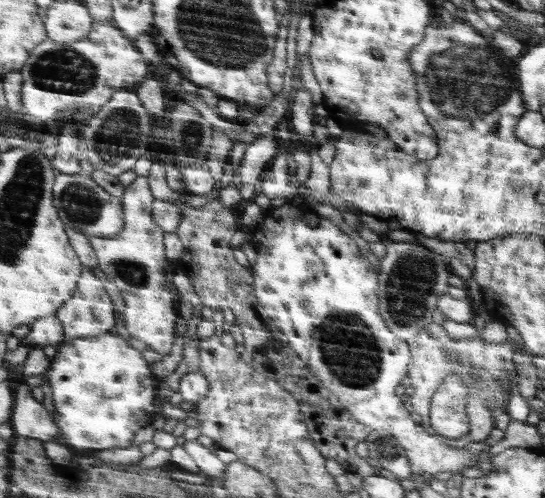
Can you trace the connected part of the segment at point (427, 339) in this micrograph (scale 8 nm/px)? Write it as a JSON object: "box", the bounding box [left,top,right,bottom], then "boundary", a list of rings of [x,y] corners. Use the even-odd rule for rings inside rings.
{"box":[408,322,528,449],"boundary":[[[433,322],[430,326],[426,326],[423,331],[417,334],[415,339],[409,342],[408,346],[411,348],[412,352],[412,363],[410,363],[409,379],[411,379],[411,386],[413,389],[415,389],[413,394],[408,398],[409,403],[411,403],[413,406],[413,411],[421,416],[421,423],[422,426],[425,427],[425,431],[428,431],[430,434],[438,437],[437,433],[432,429],[430,418],[433,394],[435,394],[437,389],[443,385],[445,378],[448,378],[449,376],[461,376],[470,387],[470,394],[466,406],[468,420],[470,423],[469,434],[457,439],[440,436],[438,437],[438,440],[445,445],[449,445],[457,449],[462,449],[462,447],[466,447],[466,445],[471,445],[472,443],[488,440],[491,430],[495,428],[495,423],[492,422],[494,417],[492,417],[492,411],[490,411],[488,407],[491,404],[497,404],[503,408],[506,397],[510,396],[508,375],[511,374],[511,377],[517,377],[518,381],[517,370],[515,370],[515,364],[513,364],[512,359],[515,357],[515,353],[517,353],[518,349],[523,348],[526,353],[528,353],[524,345],[516,344],[513,340],[499,344],[487,343],[476,338],[452,340],[447,332],[445,332],[442,324]]]}

